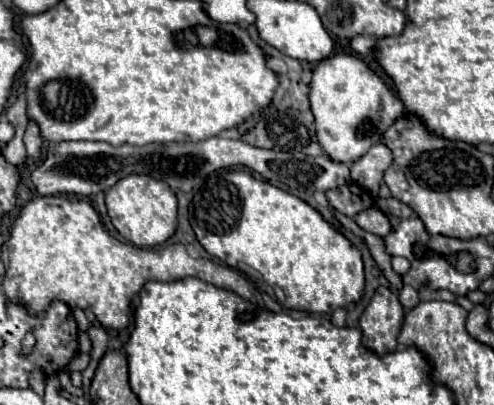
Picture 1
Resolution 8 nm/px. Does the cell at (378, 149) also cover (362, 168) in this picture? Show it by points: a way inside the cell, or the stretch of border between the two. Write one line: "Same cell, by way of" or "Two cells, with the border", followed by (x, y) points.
Same cell, by way of (376, 161)

